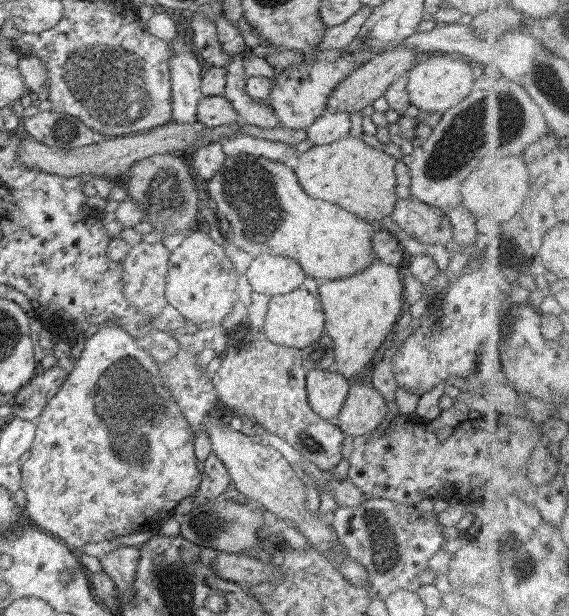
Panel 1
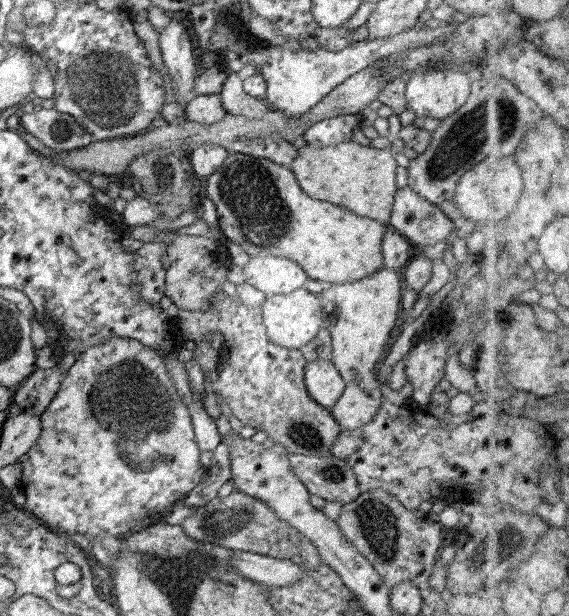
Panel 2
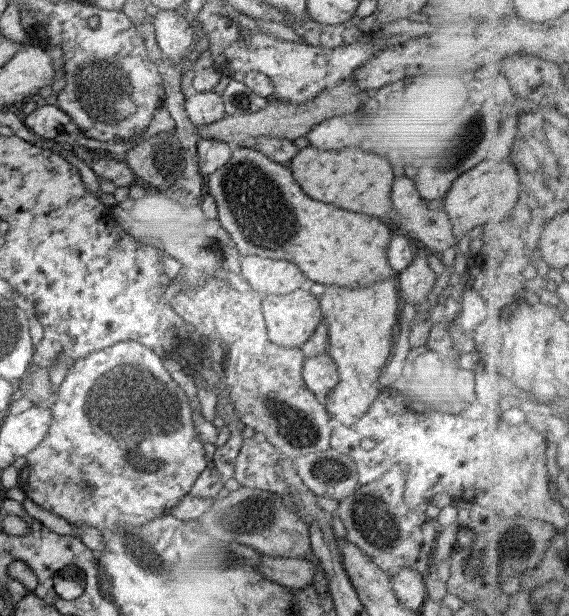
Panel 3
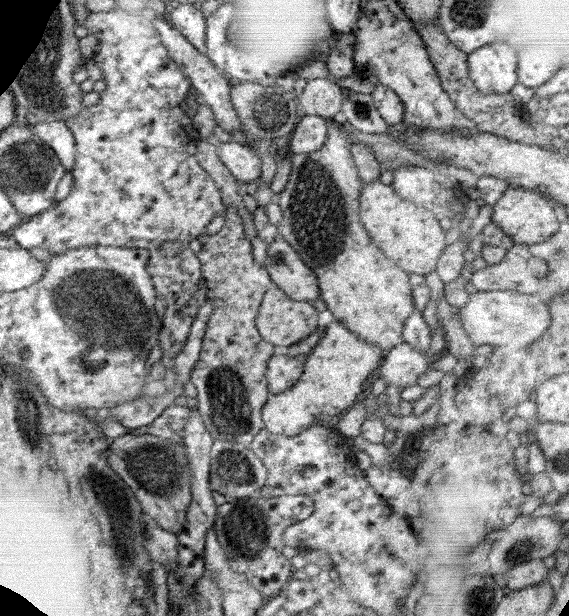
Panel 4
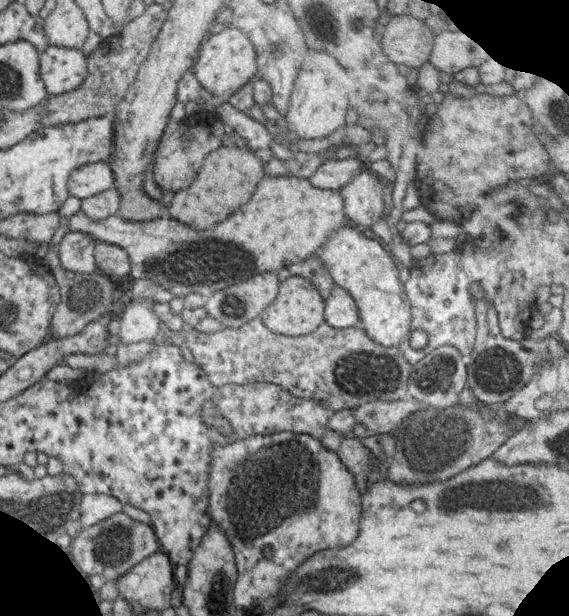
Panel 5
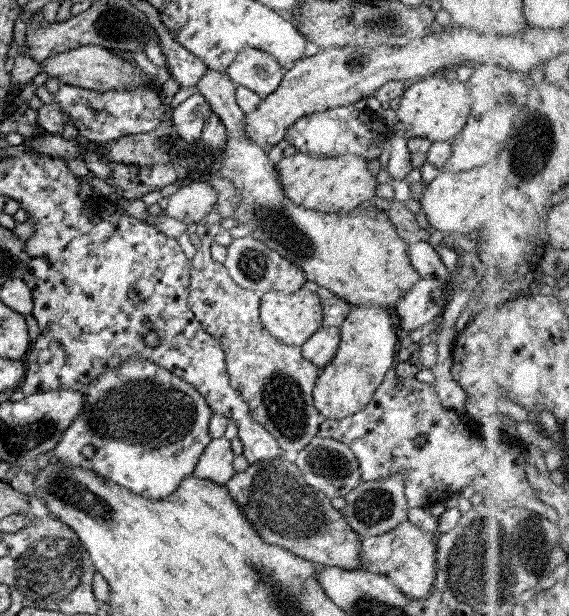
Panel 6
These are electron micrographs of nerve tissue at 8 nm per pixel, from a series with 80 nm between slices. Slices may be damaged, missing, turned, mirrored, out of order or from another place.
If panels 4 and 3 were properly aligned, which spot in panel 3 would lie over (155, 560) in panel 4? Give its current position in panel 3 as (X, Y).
(313, 590)

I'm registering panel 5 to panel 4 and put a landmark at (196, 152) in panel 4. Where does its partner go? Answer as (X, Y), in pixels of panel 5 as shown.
(118, 377)

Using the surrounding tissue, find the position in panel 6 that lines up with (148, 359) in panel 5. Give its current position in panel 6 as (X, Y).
(158, 236)

